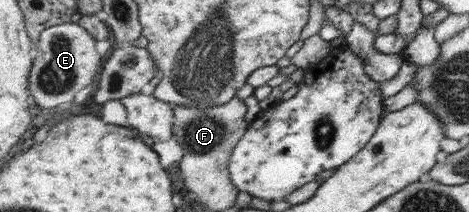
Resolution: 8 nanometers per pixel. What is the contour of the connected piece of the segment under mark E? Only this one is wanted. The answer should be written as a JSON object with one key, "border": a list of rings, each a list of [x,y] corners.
{"border":[[[60,23],[42,32],[34,49],[30,89],[33,100],[42,108],[70,110],[79,92],[96,82],[103,68],[104,56],[96,50],[95,36],[79,23]]]}

